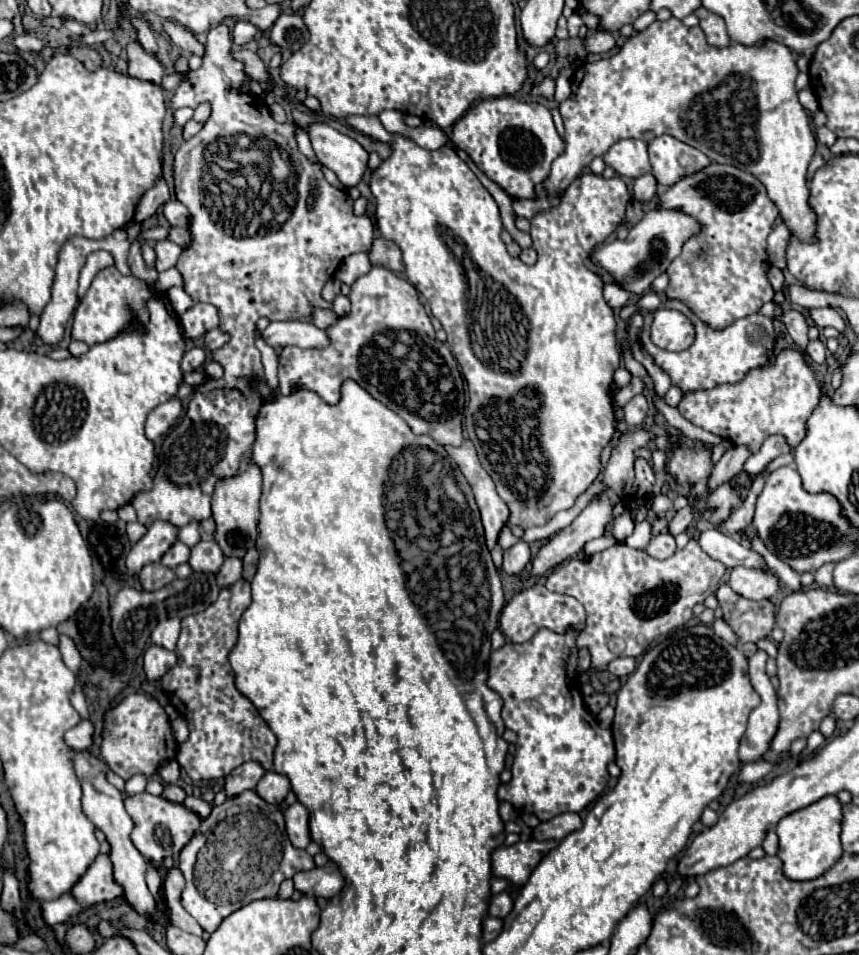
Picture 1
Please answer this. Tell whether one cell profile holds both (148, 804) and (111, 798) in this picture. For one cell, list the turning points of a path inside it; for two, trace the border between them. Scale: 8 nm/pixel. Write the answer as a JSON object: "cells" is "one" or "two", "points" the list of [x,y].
{"cells":"two","points":[[125,795],[125,809],[134,823],[130,838],[137,851],[146,859],[148,866]]}

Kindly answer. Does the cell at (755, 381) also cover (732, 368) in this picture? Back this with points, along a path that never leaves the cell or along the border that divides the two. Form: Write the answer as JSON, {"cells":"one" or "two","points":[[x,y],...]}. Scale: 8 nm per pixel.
{"cells":"two","points":[[684,394],[701,389],[713,389],[717,385],[741,382],[751,369],[765,366],[773,360],[774,356]]}

